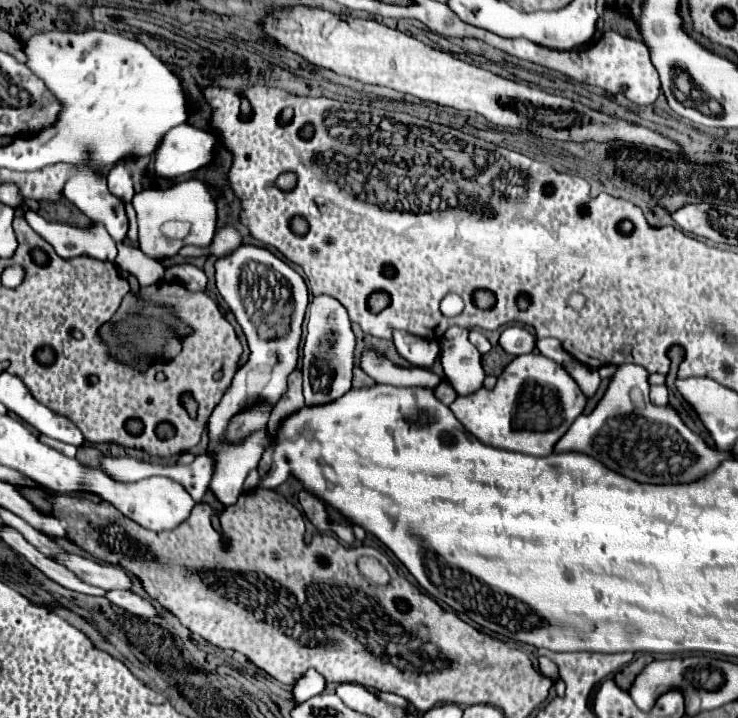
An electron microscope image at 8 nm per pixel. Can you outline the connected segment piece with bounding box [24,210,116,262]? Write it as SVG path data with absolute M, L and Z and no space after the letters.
M26 212L26 222L56 250L60 258L72 256L90 256L96 260L114 262L116 244L102 224L92 224L92 228L74 228L68 224L48 222L36 212Z

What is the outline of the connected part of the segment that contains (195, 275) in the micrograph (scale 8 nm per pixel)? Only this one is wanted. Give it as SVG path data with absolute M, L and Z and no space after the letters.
M178 264L166 270L166 280L182 282L188 290L204 291L207 286L207 276L204 270L192 266L192 264Z

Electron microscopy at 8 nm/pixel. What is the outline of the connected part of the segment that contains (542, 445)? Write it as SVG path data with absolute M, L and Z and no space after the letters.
M530 352L514 358L504 368L492 390L480 388L472 396L458 396L450 404L450 410L464 430L484 444L532 456L548 456L562 434L584 412L584 406L586 396L566 370L550 358Z

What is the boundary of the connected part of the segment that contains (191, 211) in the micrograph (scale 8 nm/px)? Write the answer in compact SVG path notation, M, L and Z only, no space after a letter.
M196 178L170 186L168 190L146 188L134 196L132 204L138 214L140 250L156 262L176 256L186 244L204 246L204 242L210 242L210 236L214 236L216 202L208 186Z

